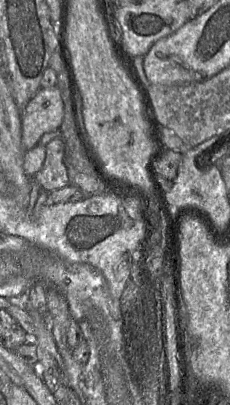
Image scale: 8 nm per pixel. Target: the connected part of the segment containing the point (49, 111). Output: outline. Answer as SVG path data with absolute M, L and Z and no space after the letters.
M55 85L40 88L21 112L22 145L25 151L36 146L41 137L58 130L64 117L60 89Z

